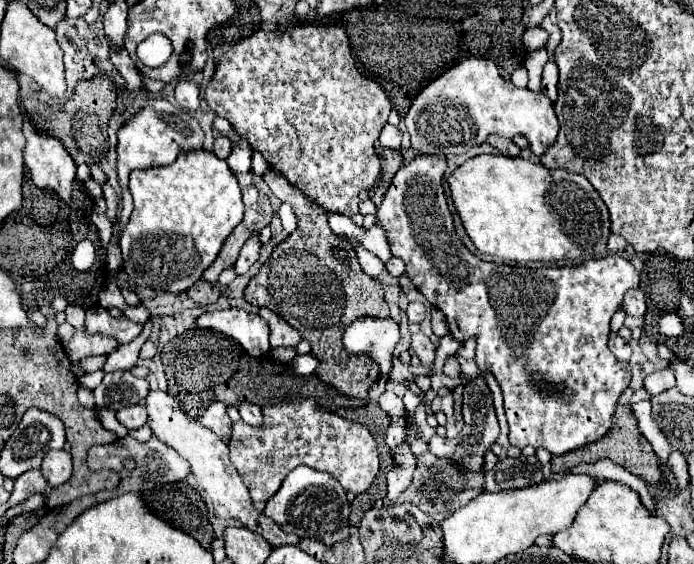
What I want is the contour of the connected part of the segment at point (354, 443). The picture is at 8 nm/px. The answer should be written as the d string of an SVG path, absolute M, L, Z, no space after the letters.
M300 396L264 404L262 414L264 426L252 428L244 422L232 422L228 442L230 460L250 490L254 502L266 502L280 488L286 474L300 464L334 474L344 490L354 494L362 494L370 488L378 474L378 450L376 440L366 426L344 420L336 414L326 414L326 410L318 406L316 398Z

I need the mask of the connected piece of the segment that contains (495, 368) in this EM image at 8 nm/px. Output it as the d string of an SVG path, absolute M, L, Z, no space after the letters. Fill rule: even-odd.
M418 154L414 160L410 160L408 164L404 164L388 192L384 194L384 200L382 204L378 206L378 224L384 228L386 232L386 238L388 238L388 244L390 244L390 250L392 250L392 256L404 260L406 264L406 274L410 278L410 282L424 294L424 298L434 306L434 308L440 308L444 314L446 314L446 320L448 320L448 328L450 328L450 334L458 340L458 342L466 342L468 338L476 338L478 342L478 352L476 352L476 362L482 370L490 370L496 380L500 382L502 386L502 394L504 394L504 410L506 410L506 418L508 418L508 426L510 426L510 444L512 446L518 446L518 448L524 448L524 446L534 446L534 448L546 448L550 450L554 456L558 454L566 454L570 450L576 450L580 446L586 446L590 442L596 442L600 440L610 428L612 428L612 422L614 422L614 410L616 410L616 402L620 398L620 394L628 388L630 384L630 366L626 362L620 362L610 350L608 350L608 334L610 334L610 318L612 314L622 306L622 298L624 298L624 292L630 290L630 288L636 288L640 278L638 278L638 272L632 268L632 264L622 258L622 256L614 256L614 254L608 254L606 258L594 258L594 260L588 260L580 266L566 266L566 268L538 268L538 270L530 270L530 268L520 268L520 266L508 266L508 264L496 264L496 262L484 262L480 260L478 256L474 256L466 246L464 242L456 236L456 230L454 230L454 218L452 218L452 212L446 204L446 192L444 192L444 186L442 186L442 176L446 172L446 156L442 154Z

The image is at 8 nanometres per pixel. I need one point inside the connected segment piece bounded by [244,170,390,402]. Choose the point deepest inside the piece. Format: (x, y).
(303, 283)

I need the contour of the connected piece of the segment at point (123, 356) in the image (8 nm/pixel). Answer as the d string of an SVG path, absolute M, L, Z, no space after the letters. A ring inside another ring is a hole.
M148 320L144 324L144 334L140 334L140 338L134 338L130 344L122 344L116 352L112 352L104 364L104 372L116 372L116 370L130 370L132 366L136 366L138 354L142 344L148 340L152 332L152 322Z

